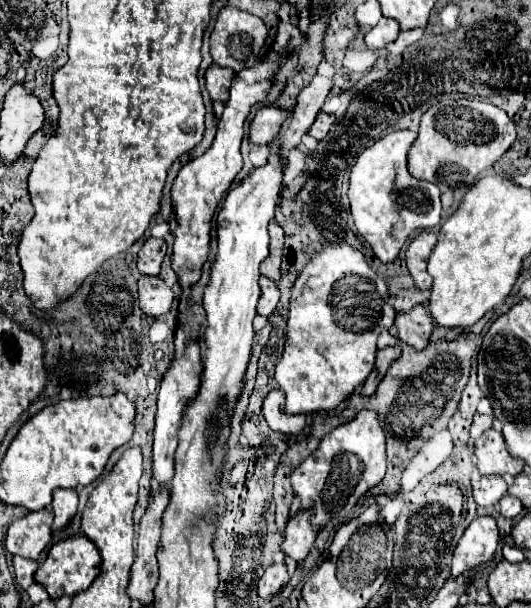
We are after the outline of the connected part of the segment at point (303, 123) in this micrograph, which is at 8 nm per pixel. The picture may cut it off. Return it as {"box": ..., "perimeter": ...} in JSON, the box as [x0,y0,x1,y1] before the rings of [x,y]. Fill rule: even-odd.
{"box":[280,76,332,162],"perimeter":[[[314,76],[314,80],[310,82],[308,88],[304,88],[298,94],[298,104],[292,112],[292,122],[288,124],[286,132],[280,136],[280,158],[286,162],[288,152],[296,146],[300,146],[300,138],[302,134],[308,132],[308,128],[312,126],[312,122],[316,120],[326,96],[332,90],[332,78],[324,78],[324,76]]]}

